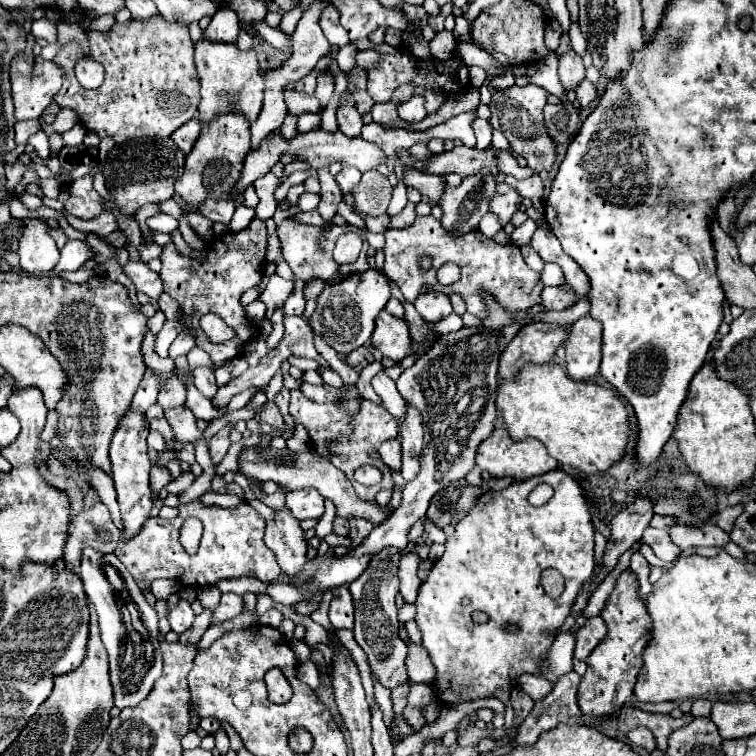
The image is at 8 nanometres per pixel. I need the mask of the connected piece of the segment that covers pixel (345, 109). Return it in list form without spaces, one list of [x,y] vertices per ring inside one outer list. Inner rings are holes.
[[[349,100],[345,106],[341,106],[337,110],[337,122],[339,122],[339,130],[345,136],[359,136],[361,134],[363,120],[361,120],[359,112],[355,110],[355,102],[353,100]]]

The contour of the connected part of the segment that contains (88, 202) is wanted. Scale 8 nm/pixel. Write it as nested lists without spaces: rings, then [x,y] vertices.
[[[91,176],[73,180],[69,186],[69,194],[71,196],[65,202],[67,214],[73,214],[83,220],[91,220],[103,212],[103,200],[101,200],[101,196],[97,196]]]

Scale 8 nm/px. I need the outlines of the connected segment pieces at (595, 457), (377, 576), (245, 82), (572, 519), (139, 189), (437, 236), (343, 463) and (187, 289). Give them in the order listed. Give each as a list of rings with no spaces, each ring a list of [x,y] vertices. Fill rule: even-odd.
[[[557,362],[525,364],[515,378],[501,380],[495,404],[503,426],[515,442],[537,438],[561,466],[581,474],[607,470],[625,452],[629,412],[619,394],[593,382],[571,380]]]
[[[383,548],[381,552],[371,556],[367,570],[351,582],[351,596],[355,604],[355,640],[365,650],[369,658],[371,672],[377,674],[379,682],[391,690],[395,682],[409,680],[405,670],[405,656],[407,656],[407,642],[399,636],[399,620],[397,620],[397,606],[395,598],[399,592],[399,560],[403,550],[399,548]]]
[[[199,40],[195,46],[195,66],[201,80],[201,102],[199,120],[203,124],[211,122],[215,114],[243,112],[249,122],[255,122],[263,108],[263,76],[259,72],[255,50],[241,52],[235,44],[217,44],[209,40]]]
[[[553,468],[539,478],[529,478],[527,482],[513,482],[497,492],[485,492],[469,510],[469,514],[455,526],[455,534],[445,542],[445,554],[433,564],[427,580],[421,582],[415,600],[415,622],[423,636],[421,646],[429,652],[431,664],[437,670],[431,686],[437,690],[437,696],[443,704],[457,706],[479,698],[493,698],[495,690],[511,690],[511,672],[515,672],[515,668],[523,668],[523,674],[533,674],[537,678],[543,676],[541,664],[557,636],[557,630],[571,614],[573,602],[583,582],[587,582],[595,570],[595,526],[585,494],[585,488],[573,474],[561,468]],[[541,482],[551,484],[555,494],[547,504],[535,508],[527,502],[527,496]],[[545,568],[555,568],[565,578],[565,590],[559,598],[549,598],[539,582]],[[475,610],[485,612],[489,616],[489,622],[473,624],[471,612]],[[507,622],[519,624],[519,632],[505,632],[503,626]]]
[[[135,138],[135,140],[127,140],[125,144],[115,146],[109,156],[107,162],[103,166],[103,176],[107,180],[107,188],[113,194],[113,200],[117,202],[117,206],[121,206],[123,214],[113,212],[117,216],[119,222],[119,230],[125,234],[127,238],[127,248],[131,250],[129,256],[140,262],[139,246],[141,246],[141,230],[137,226],[137,222],[131,220],[131,214],[135,214],[135,210],[147,202],[165,202],[173,196],[173,182],[183,174],[183,164],[185,164],[185,154],[175,146],[175,142],[171,138]]]
[[[417,216],[415,222],[407,228],[389,228],[385,230],[385,266],[383,266],[383,272],[387,274],[387,278],[391,282],[401,288],[405,300],[413,302],[421,288],[427,286],[431,290],[443,290],[445,294],[459,294],[465,304],[467,304],[467,312],[471,312],[473,316],[477,318],[487,318],[489,316],[489,310],[487,310],[487,304],[485,304],[485,296],[493,296],[493,300],[507,312],[521,312],[521,310],[527,310],[535,304],[539,304],[539,294],[541,294],[541,282],[539,282],[539,274],[535,274],[525,262],[523,262],[523,256],[519,252],[519,248],[515,244],[497,244],[495,240],[489,240],[489,238],[483,238],[483,234],[479,234],[479,230],[473,230],[473,232],[467,232],[463,236],[455,236],[451,232],[447,232],[439,220],[435,220],[433,216]],[[421,258],[431,258],[431,268],[425,270],[421,268]],[[445,262],[455,262],[459,268],[461,268],[461,280],[455,282],[455,284],[449,284],[449,286],[441,286],[435,278],[435,272],[439,270],[439,266],[443,266]]]
[[[299,388],[291,390],[291,402],[289,402],[289,414],[305,426],[305,430],[309,432],[311,438],[311,450],[323,458],[329,458],[333,466],[337,466],[339,470],[345,472],[345,476],[355,488],[355,494],[365,500],[365,502],[373,502],[375,504],[375,494],[381,488],[393,488],[393,476],[391,470],[387,470],[387,466],[381,462],[381,458],[371,458],[371,450],[377,450],[385,440],[389,438],[397,438],[399,434],[399,422],[397,418],[393,418],[391,414],[387,414],[387,410],[375,402],[369,400],[361,400],[361,408],[355,414],[349,414],[349,410],[345,408],[345,404],[341,400],[331,402],[331,404],[313,404],[309,402]],[[361,464],[373,464],[383,472],[383,482],[379,486],[363,486],[359,482],[353,480],[354,470]]]
[[[253,220],[249,228],[241,232],[225,232],[217,236],[209,248],[205,262],[195,262],[183,258],[173,244],[167,244],[161,256],[163,268],[161,268],[161,280],[165,294],[175,298],[183,310],[183,314],[193,316],[193,328],[197,330],[197,346],[205,350],[211,356],[211,362],[215,368],[219,368],[225,360],[231,360],[237,356],[237,344],[249,340],[249,336],[257,334],[257,328],[245,318],[245,310],[239,304],[239,298],[245,290],[253,288],[261,280],[261,264],[265,260],[265,248],[267,248],[267,232],[265,222]],[[207,312],[213,312],[221,316],[221,320],[235,330],[235,338],[215,344],[207,336],[203,336],[203,330],[199,326],[199,318]]]

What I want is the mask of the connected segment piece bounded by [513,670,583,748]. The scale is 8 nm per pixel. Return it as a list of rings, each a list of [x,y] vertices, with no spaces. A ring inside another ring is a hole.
[[[575,670],[561,676],[555,682],[553,692],[545,700],[533,706],[533,710],[525,718],[525,724],[519,728],[519,734],[515,734],[513,746],[519,748],[519,746],[535,744],[541,732],[547,732],[561,722],[569,724],[573,720],[581,720],[583,714],[575,700],[579,682],[581,682],[581,676]]]

